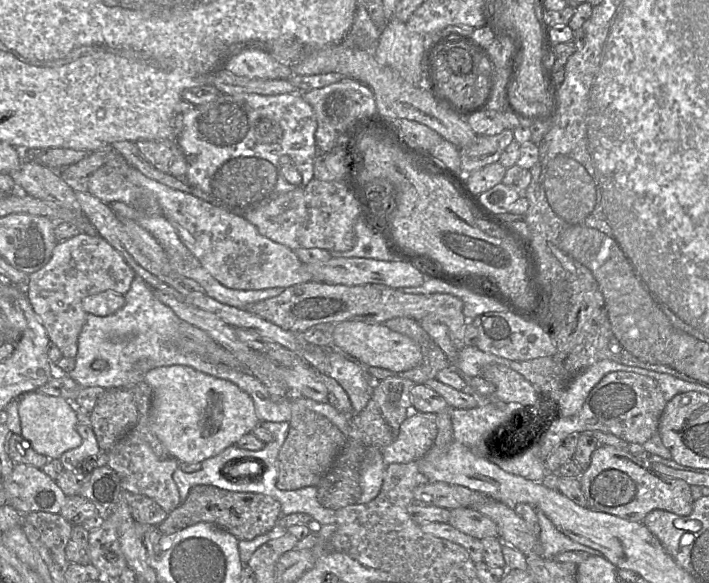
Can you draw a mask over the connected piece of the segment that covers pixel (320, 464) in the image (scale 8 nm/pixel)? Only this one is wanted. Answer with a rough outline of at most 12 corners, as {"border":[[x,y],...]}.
{"border":[[292,402],[276,486],[316,487],[346,442]]}

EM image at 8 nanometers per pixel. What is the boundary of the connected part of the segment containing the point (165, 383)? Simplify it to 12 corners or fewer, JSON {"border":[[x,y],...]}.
{"border":[[154,368],[149,428],[202,463],[261,423],[238,386]]}

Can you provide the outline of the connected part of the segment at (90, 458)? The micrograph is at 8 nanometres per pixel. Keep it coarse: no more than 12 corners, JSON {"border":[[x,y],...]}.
{"border":[[78,423],[81,445],[64,452],[64,469],[91,474],[102,451],[90,425]]}

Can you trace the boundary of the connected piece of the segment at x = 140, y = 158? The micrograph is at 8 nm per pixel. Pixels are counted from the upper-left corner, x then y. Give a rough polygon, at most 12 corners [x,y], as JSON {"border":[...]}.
{"border":[[122,140],[110,147],[145,176],[191,193],[185,178],[159,169],[143,155],[136,142]]}

